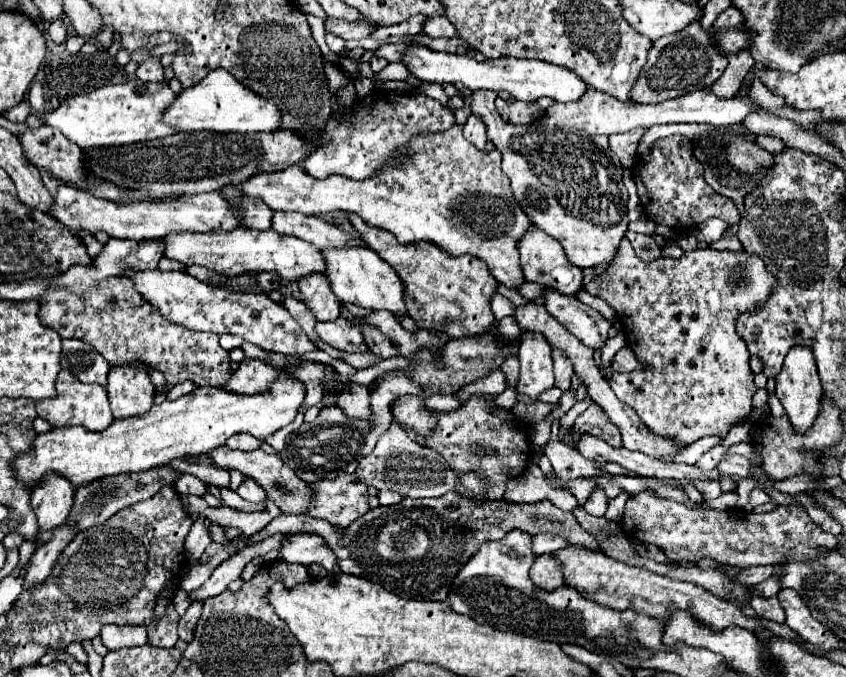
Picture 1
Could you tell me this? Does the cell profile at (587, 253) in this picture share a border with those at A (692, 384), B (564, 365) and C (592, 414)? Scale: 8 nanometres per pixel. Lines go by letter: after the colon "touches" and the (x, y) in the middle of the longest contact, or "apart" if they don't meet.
A: touches (617, 250)
B: apart
C: apart

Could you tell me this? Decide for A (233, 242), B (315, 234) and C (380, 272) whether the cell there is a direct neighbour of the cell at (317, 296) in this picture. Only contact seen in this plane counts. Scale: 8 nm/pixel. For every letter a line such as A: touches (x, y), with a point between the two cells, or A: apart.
A: touches (309, 274)
B: apart
C: touches (331, 289)

